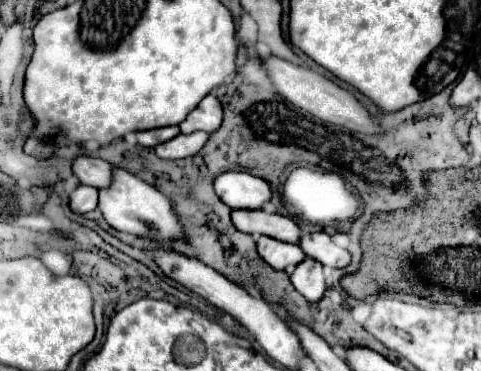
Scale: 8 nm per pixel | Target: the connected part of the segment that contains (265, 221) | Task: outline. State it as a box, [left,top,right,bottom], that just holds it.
[232,210,300,244]

